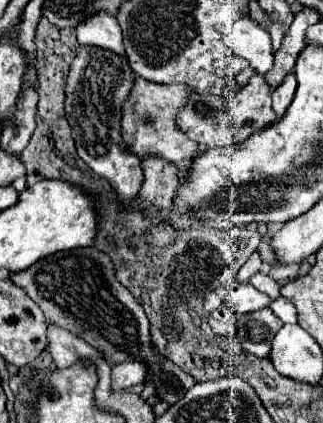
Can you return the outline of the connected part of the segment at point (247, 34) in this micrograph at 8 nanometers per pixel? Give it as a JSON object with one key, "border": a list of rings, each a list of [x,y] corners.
{"border":[[[250,16],[240,18],[230,26],[230,32],[226,34],[226,46],[234,54],[246,58],[262,76],[266,76],[274,64],[270,34],[262,30]]]}

